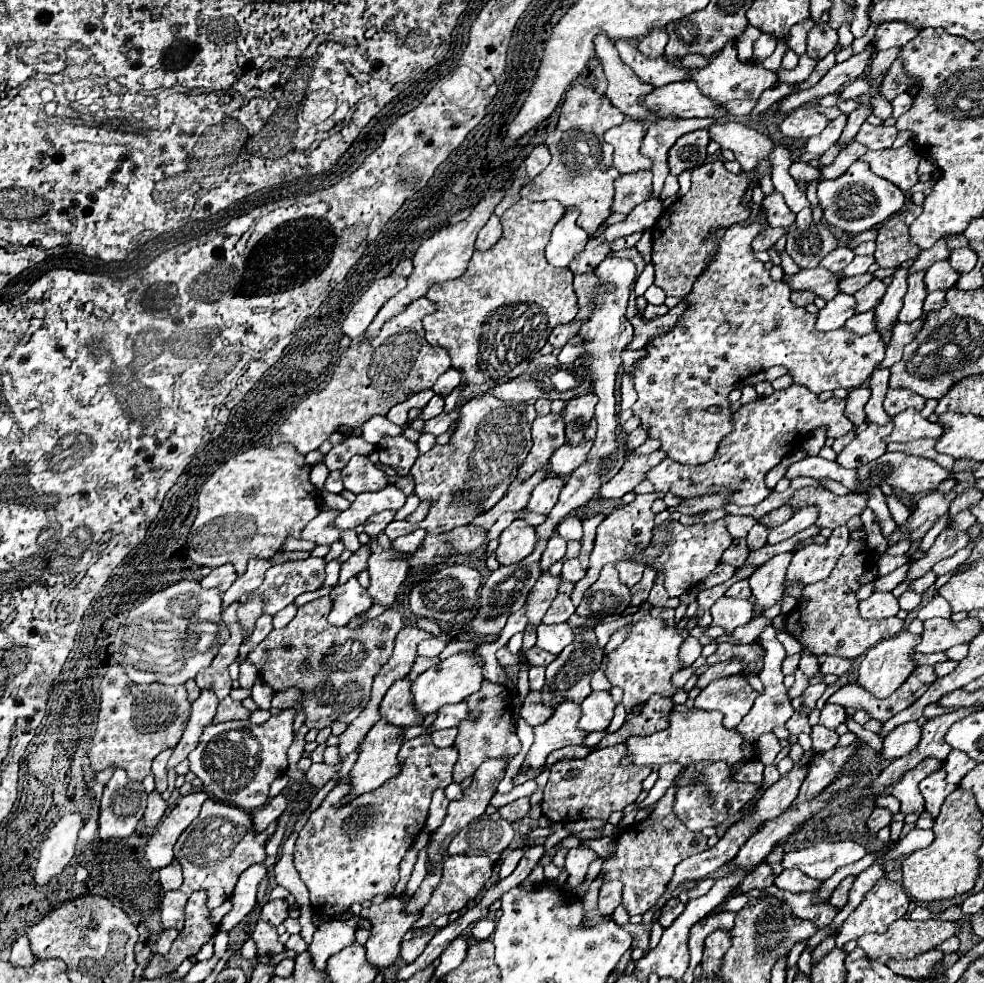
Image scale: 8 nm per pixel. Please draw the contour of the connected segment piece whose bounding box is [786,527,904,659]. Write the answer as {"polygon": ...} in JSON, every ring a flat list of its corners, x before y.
{"polygon":[[860,527,850,533,848,545,844,549,840,561,832,569,830,577,820,583,806,585,802,589,802,597,800,597,798,605,786,617,786,631,800,641,802,651,808,651,816,657,832,651,832,655,856,659,858,655,862,655,864,651,874,647,878,641,890,639,902,631,904,621,898,617,884,619,884,621,868,621,868,619,860,617,860,611,858,611,860,601,858,601,856,593,860,589,860,577,870,567,870,559,872,559,872,553,868,547,866,529]]}

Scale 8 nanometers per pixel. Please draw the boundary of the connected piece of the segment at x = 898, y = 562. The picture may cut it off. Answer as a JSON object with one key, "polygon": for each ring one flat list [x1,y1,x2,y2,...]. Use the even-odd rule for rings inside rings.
{"polygon":[[886,552,880,554,879,560,877,562,878,576,885,576,891,573,895,569,905,564,906,561,908,561,906,555,892,556]]}

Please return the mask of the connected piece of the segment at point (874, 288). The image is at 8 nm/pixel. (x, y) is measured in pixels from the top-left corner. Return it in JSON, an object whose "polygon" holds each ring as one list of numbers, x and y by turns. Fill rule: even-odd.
{"polygon":[[874,277,866,287,862,287,860,291,854,293,854,297,856,297,856,313,864,313,864,311,874,309,880,303,880,299,884,297,884,293,886,293,884,281]]}

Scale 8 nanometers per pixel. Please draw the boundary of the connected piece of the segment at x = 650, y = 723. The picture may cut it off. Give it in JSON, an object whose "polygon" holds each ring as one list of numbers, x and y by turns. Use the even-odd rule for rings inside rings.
{"polygon":[[650,697,650,701,642,707,642,711,626,721,616,733,606,733,606,737,598,743,598,747,608,747,616,743,624,743,628,735,650,735,654,731,668,727,668,713,672,711,672,699,666,697]]}

